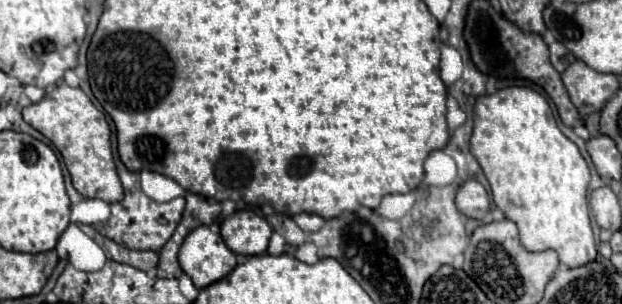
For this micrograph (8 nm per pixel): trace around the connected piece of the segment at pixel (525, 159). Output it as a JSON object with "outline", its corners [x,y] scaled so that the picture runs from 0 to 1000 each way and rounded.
{"outline":[[[828,283],[809,289],[789,316],[770,316],[760,355],[757,507],[767,520],[786,592],[793,664],[815,724],[831,737],[838,803],[850,829],[892,822],[899,868],[908,875],[937,875],[960,849],[960,803],[944,671],[944,612],[950,586],[947,546],[931,487],[895,421],[889,368],[867,303]]]}

